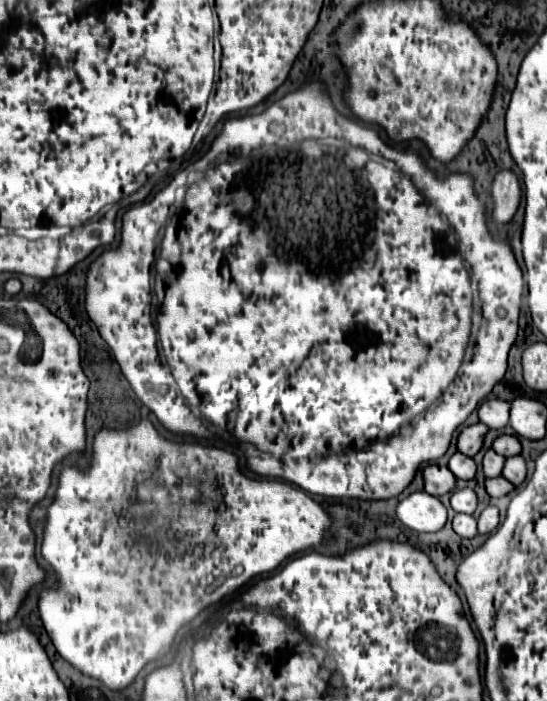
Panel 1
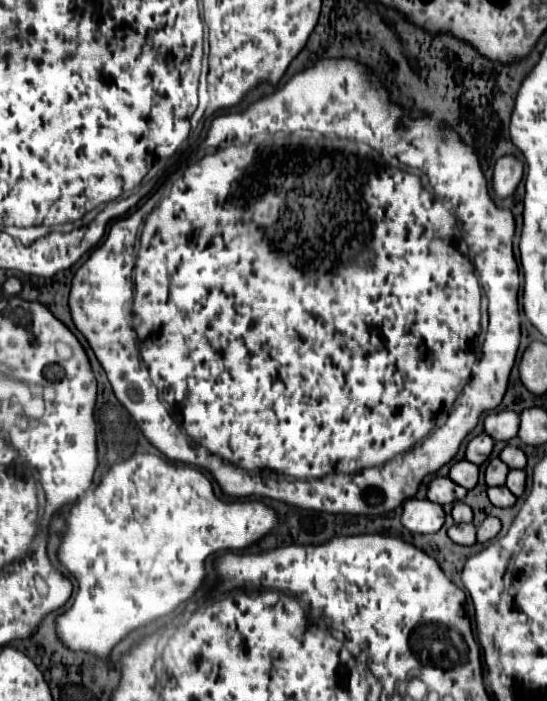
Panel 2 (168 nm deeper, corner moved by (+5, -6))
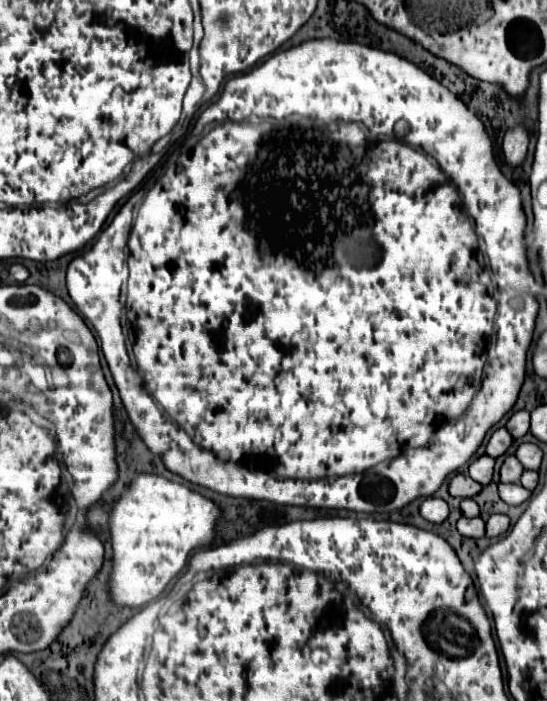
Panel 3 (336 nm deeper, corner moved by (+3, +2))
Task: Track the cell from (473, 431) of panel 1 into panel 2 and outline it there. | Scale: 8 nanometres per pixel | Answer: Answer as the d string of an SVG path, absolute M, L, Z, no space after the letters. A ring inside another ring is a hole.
M481 433L475 439L471 439L471 443L467 445L465 459L475 463L475 465L481 465L481 463L487 461L491 451L493 451L493 439L487 433Z

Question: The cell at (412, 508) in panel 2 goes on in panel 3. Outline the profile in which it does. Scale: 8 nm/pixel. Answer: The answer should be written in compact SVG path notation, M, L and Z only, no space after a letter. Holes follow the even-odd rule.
M427 497L421 507L419 507L419 513L423 519L431 521L431 523L443 523L449 515L449 507L443 499L439 497Z

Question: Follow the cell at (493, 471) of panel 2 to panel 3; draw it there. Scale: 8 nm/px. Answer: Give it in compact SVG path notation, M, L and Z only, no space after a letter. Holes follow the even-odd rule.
M507 455L505 461L503 461L503 465L501 465L499 479L501 479L503 483L513 483L513 481L519 481L521 473L523 473L523 467L519 465L517 457L515 457L515 455Z

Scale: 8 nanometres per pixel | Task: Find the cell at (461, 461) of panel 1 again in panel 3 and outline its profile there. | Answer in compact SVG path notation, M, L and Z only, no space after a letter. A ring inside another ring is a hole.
M481 455L479 459L471 461L469 467L467 467L467 473L471 479L475 479L477 483L481 485L487 485L493 477L493 463L495 459L493 457L487 457L487 455Z

